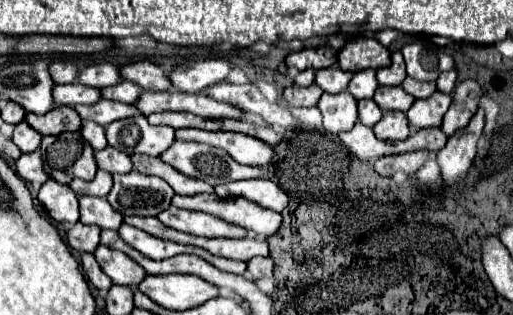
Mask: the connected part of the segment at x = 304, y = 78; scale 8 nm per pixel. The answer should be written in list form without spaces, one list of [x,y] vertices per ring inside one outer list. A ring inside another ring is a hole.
[[[307,69],[307,71],[299,71],[295,75],[295,85],[299,87],[309,87],[315,83],[315,69]]]

